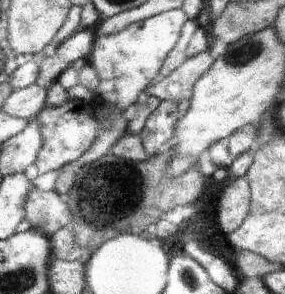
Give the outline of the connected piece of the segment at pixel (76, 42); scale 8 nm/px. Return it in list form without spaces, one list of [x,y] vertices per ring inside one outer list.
[[[97,27],[79,28],[57,49],[44,52],[40,56],[40,73],[36,83],[45,87],[47,82],[58,80],[59,75],[74,61],[89,57],[96,39]]]

